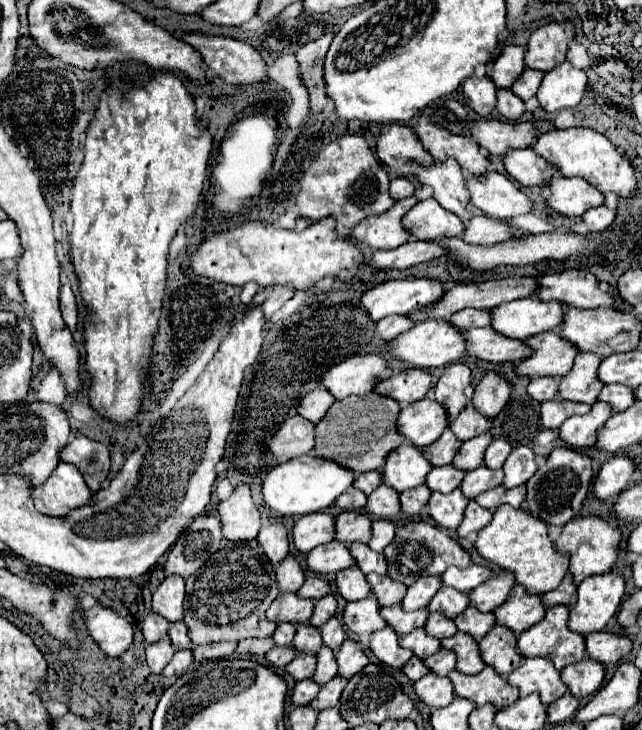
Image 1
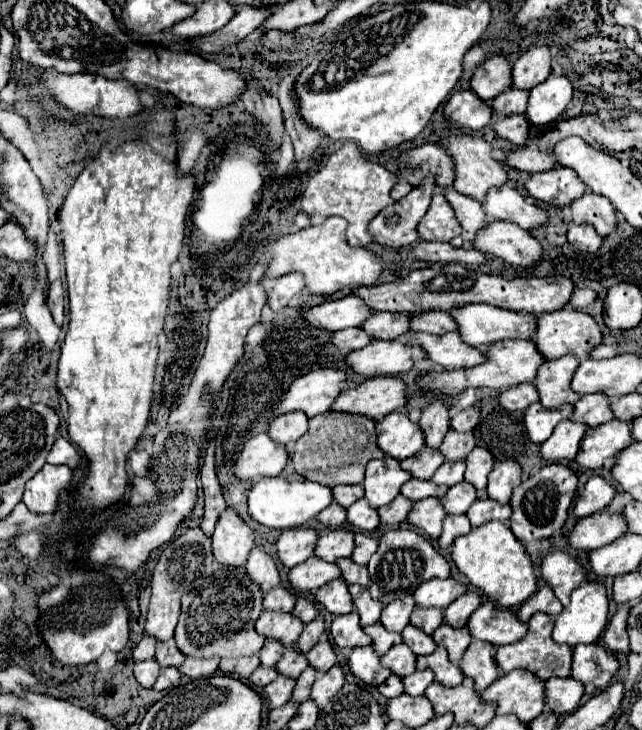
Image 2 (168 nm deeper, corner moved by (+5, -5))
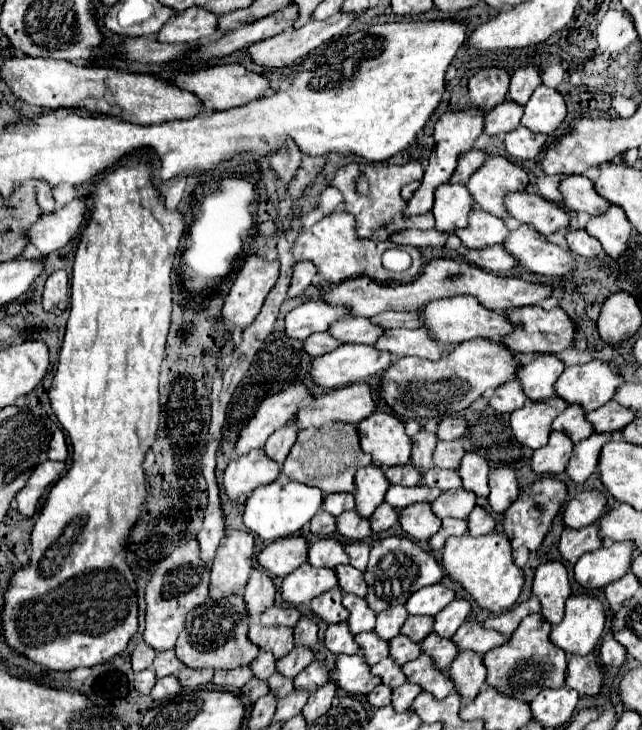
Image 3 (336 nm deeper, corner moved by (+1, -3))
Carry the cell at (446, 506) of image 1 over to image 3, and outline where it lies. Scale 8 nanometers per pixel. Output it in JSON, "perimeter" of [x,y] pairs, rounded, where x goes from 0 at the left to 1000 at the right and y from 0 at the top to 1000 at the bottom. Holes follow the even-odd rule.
{"perimeter":[[[667,688],[642,690],[623,699],[623,721],[645,740],[670,740],[685,723],[682,707],[676,707]]]}

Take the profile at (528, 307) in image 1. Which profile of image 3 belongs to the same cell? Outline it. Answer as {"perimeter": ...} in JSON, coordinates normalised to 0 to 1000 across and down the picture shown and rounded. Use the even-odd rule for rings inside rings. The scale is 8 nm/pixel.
{"perimeter":[[[720,405],[720,408],[688,408],[682,414],[670,414],[664,425],[654,427],[664,438],[664,449],[682,468],[688,471],[717,471],[735,463],[763,463],[763,466],[779,466],[791,458],[801,455],[801,444],[788,436],[788,430],[766,427],[754,422],[741,408]]]}

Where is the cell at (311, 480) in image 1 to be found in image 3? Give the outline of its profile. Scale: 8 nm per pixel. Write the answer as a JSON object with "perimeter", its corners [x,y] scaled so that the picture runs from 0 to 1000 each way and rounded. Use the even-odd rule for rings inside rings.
{"perimeter":[[[430,658],[414,666],[402,666],[389,682],[383,685],[383,699],[380,699],[380,718],[389,729],[402,732],[408,740],[433,740],[442,734],[455,734],[477,721],[486,707],[502,696],[505,677],[502,671],[489,666],[477,666],[470,660],[455,660],[455,658]]]}

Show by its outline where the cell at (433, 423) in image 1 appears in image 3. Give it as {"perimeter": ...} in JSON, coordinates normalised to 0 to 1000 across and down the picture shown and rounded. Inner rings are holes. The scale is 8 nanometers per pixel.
{"perimeter":[[[583,564],[558,581],[564,616],[579,622],[589,638],[636,636],[642,625],[642,600],[632,595],[629,578],[601,564]]]}

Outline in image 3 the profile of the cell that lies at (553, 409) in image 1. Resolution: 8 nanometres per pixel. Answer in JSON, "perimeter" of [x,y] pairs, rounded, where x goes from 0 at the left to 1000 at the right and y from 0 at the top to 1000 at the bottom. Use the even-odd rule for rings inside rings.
{"perimeter":[[[857,545],[857,548],[822,548],[813,559],[801,562],[794,570],[794,584],[807,605],[816,611],[835,616],[844,614],[854,605],[854,597],[860,592],[860,578],[869,567],[875,567],[885,559],[885,551],[875,545]]]}

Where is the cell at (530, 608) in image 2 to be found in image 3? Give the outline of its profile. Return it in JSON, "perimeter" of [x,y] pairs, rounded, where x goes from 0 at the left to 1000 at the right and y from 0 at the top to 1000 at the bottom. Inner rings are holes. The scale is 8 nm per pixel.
{"perimeter":[[[829,816],[826,822],[801,830],[798,836],[779,841],[779,844],[769,844],[769,847],[760,847],[754,852],[757,860],[766,860],[766,863],[776,863],[782,868],[801,868],[801,863],[807,860],[807,855],[813,852],[813,847],[819,847],[822,841],[832,841],[832,838],[841,838],[844,830],[838,825],[835,816]]]}

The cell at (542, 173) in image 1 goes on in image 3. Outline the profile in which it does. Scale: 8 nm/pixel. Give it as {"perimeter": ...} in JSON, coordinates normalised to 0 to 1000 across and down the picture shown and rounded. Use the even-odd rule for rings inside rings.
{"perimeter":[[[875,238],[872,241],[872,282],[882,288],[907,288],[919,296],[931,296],[947,288],[950,277],[944,277],[928,260],[925,252],[907,238]]]}

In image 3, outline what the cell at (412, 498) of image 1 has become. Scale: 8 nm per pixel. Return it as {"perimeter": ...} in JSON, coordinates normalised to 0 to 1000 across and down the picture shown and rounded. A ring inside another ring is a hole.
{"perimeter":[[[601,688],[595,693],[589,693],[589,699],[583,699],[583,704],[576,707],[576,721],[579,721],[583,729],[604,726],[617,715],[620,715],[620,696],[604,693]]]}

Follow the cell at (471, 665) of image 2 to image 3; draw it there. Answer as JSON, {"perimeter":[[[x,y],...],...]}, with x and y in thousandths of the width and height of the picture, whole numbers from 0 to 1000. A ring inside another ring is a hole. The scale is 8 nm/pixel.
{"perimeter":[[[720,890],[701,912],[698,926],[723,959],[738,959],[757,934],[757,912],[751,899],[738,890]]]}

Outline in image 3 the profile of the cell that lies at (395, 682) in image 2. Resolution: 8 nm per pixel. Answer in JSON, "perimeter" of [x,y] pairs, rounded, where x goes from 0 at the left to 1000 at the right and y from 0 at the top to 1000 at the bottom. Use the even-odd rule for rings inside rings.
{"perimeter":[[[601,937],[586,940],[586,942],[573,951],[573,962],[576,962],[579,967],[586,967],[586,970],[604,967],[604,964],[611,962],[611,942],[601,940]]]}

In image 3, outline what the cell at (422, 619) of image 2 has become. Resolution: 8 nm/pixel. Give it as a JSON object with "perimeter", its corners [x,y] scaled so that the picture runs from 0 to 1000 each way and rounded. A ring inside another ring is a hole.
{"perimeter":[[[636,844],[632,855],[626,858],[626,868],[645,874],[645,879],[657,879],[676,860],[673,844]]]}

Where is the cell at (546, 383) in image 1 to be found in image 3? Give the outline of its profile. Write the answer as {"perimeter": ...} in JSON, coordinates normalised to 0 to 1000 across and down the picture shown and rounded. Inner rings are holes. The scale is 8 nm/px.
{"perimeter":[[[807,518],[773,532],[769,542],[763,545],[763,556],[779,567],[794,567],[813,559],[816,551],[819,551],[819,540],[813,537],[813,523]]]}

